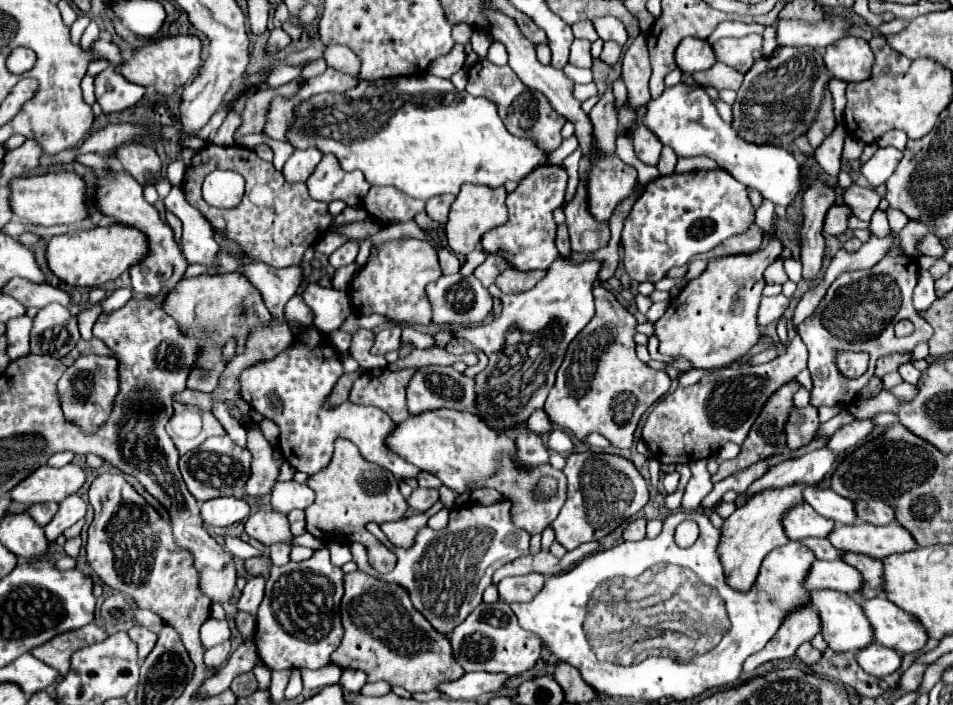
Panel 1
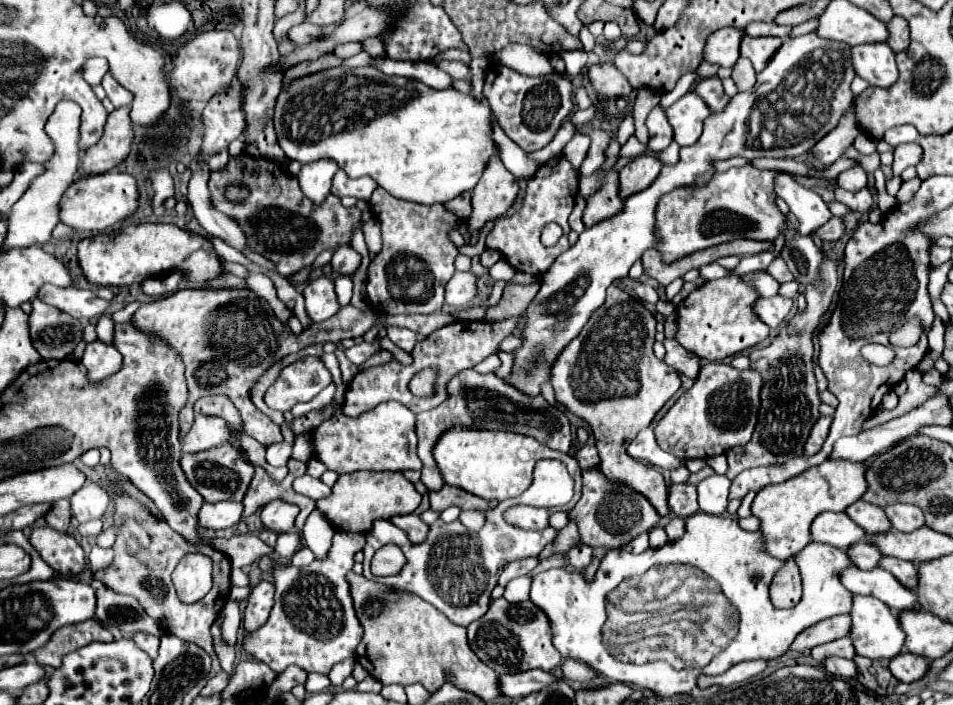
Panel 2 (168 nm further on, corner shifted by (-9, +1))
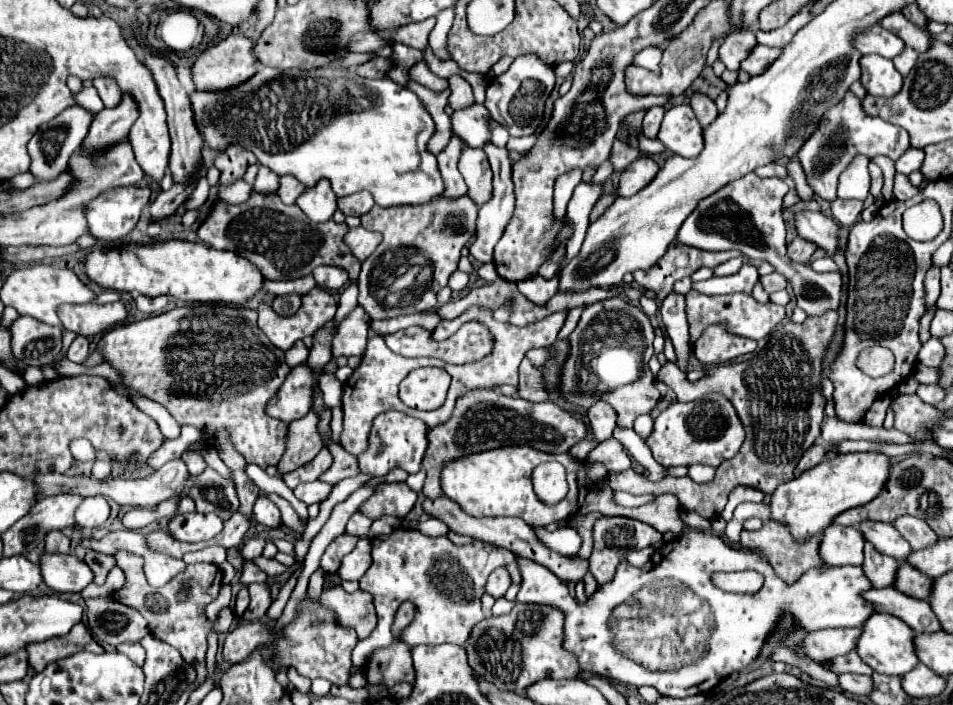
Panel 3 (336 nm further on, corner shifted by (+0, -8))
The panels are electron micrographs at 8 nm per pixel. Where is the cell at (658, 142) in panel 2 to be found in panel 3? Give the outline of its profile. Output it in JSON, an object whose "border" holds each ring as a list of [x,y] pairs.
{"border":[[[652,106],[650,110],[646,110],[644,122],[642,122],[642,132],[646,138],[656,138],[658,130],[660,130],[660,122],[664,118],[664,110],[662,106]]]}

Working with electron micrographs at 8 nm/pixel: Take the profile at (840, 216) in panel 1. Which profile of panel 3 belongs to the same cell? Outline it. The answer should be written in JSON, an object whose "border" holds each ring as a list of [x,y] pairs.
{"border":[[[794,238],[790,244],[790,258],[794,258],[796,262],[808,262],[812,258],[812,254],[818,250],[818,246],[810,240],[804,240],[804,238]]]}

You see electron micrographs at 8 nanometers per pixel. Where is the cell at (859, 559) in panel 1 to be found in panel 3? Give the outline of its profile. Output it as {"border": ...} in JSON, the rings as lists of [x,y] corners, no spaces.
{"border":[[[902,562],[896,570],[896,580],[894,580],[894,588],[898,588],[900,592],[914,596],[914,598],[922,598],[926,600],[930,594],[930,580],[926,574],[920,574],[916,568],[910,568],[906,562]]]}

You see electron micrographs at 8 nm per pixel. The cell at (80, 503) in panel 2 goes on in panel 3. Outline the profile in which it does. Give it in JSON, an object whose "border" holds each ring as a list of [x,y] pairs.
{"border":[[[92,496],[92,498],[84,498],[82,504],[76,508],[76,524],[80,524],[82,528],[100,528],[110,516],[110,506],[102,496]]]}

